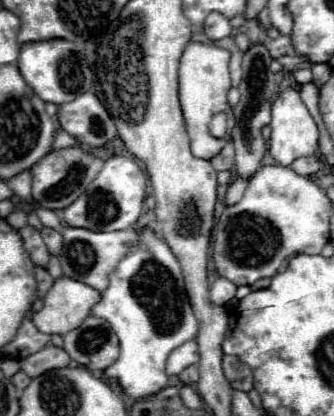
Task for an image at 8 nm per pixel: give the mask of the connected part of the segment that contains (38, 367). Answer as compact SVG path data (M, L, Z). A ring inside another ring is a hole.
M45 346L43 350L19 360L21 370L25 370L25 374L31 378L37 378L53 368L65 368L69 366L69 362L71 362L69 354L57 346Z

